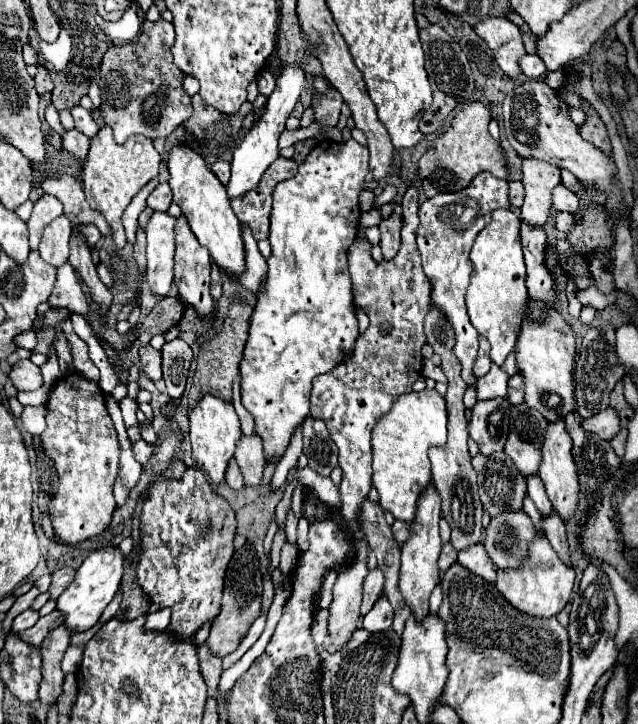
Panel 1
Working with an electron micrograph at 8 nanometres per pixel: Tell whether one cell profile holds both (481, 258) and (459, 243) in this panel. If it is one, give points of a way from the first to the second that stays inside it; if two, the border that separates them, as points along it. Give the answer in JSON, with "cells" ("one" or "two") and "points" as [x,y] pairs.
{"cells":"two","points":[[467,311],[465,296],[473,271],[469,258],[471,246],[474,244],[478,233],[491,221],[492,211],[505,208]]}

